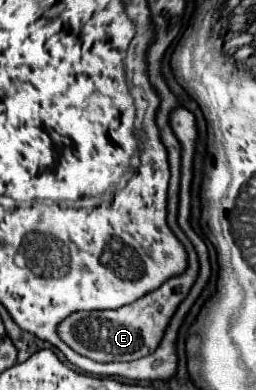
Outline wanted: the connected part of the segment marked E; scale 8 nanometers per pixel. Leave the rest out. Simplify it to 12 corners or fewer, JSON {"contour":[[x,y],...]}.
{"contour":[[190,239],[186,273],[132,305],[72,313],[58,327],[100,363],[148,357],[200,271]]}

